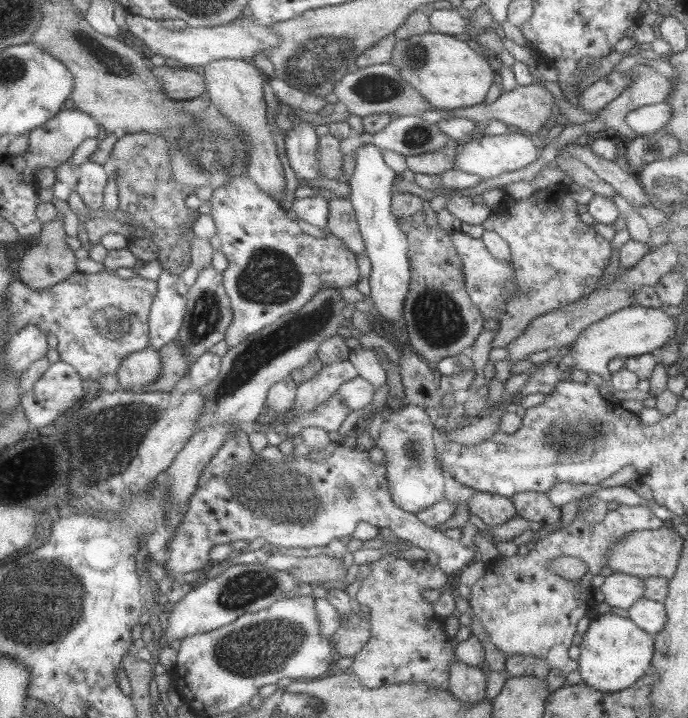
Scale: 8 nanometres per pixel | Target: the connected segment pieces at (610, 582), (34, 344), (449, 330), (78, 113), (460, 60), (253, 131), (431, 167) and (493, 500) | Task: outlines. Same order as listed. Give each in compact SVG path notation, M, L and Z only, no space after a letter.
M618 572L606 577L601 585L605 602L611 607L624 608L624 610L629 610L638 599L644 597L645 590L643 579Z
M33 325L11 338L9 344L2 351L2 366L20 377L30 368L31 364L48 356L50 352L48 334Z
M422 224L412 228L407 237L412 282L406 298L404 326L412 350L423 360L437 363L446 356L460 355L464 348L473 346L488 320L468 295L463 261L454 247L451 234Z
M64 108L58 116L40 128L29 133L30 143L28 154L20 158L73 158L76 151L88 138L100 136L100 123L89 113L80 109Z
M428 31L397 39L391 63L398 68L400 76L436 109L454 110L482 104L495 81L490 62L468 45L468 38L444 33Z
M222 59L205 66L205 76L209 84L208 94L213 105L218 106L224 115L233 120L233 126L242 128L250 139L250 178L272 197L286 193L288 178L282 164L273 127L268 122L268 102L264 84L268 77L248 59Z
M447 145L440 150L434 150L434 152L426 152L416 156L407 156L406 164L407 168L414 173L420 172L420 174L437 174L438 176L448 169L454 168L456 163L456 146Z
M476 491L468 503L470 514L479 516L486 525L501 525L518 515L512 499L507 496Z

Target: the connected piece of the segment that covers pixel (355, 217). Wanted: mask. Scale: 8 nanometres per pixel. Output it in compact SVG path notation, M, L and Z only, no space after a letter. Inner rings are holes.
M351 197L331 198L331 218L329 229L338 236L350 250L359 257L367 255L367 245L363 236L359 215Z

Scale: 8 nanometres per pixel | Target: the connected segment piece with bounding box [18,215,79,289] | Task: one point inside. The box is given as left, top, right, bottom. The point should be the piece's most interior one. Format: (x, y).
(50, 262)

